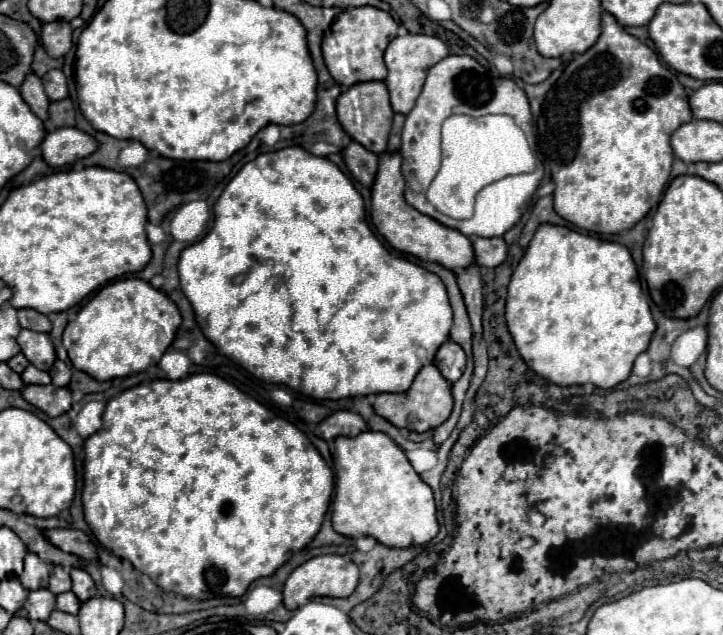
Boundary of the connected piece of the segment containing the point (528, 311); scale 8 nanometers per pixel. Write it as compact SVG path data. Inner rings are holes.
M542 224L512 272L506 298L506 324L528 368L556 386L592 384L610 390L624 382L632 372L636 356L646 352L656 332L648 300L636 280L636 264L626 246L566 226Z

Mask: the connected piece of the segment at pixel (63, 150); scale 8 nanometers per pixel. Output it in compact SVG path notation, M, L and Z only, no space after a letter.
M56 128L44 138L40 148L46 164L64 166L96 152L98 142L78 128Z

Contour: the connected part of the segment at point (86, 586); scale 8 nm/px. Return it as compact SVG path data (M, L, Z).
M74 568L72 570L72 592L78 596L80 602L86 602L90 598L96 596L96 586L94 586L94 580L90 578L90 574L82 568Z

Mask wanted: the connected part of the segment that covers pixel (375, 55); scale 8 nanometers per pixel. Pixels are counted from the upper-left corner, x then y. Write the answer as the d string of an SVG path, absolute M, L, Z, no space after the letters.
M362 6L362 8L348 8L344 10L331 25L330 30L322 40L322 54L330 76L340 84L350 88L358 82L370 80L386 80L386 66L384 66L384 50L386 46L398 36L398 24L394 18L378 8Z

